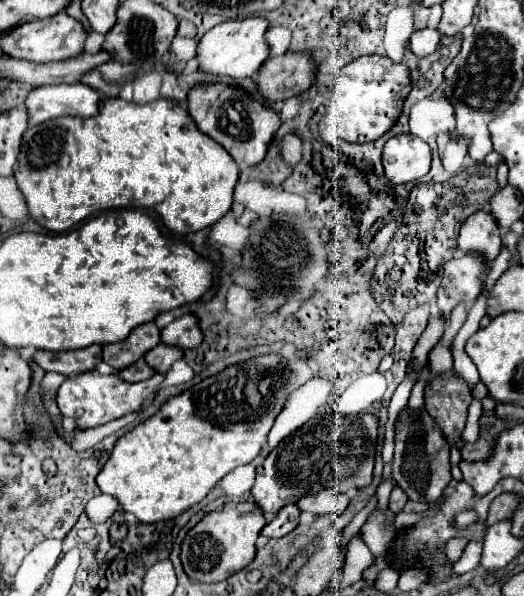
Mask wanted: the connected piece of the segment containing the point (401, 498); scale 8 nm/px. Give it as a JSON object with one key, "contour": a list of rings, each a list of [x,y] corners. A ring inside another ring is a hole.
{"contour":[[[395,487],[393,491],[391,491],[391,499],[389,499],[389,511],[393,513],[393,515],[397,515],[397,513],[401,513],[403,511],[403,507],[407,505],[407,495],[403,493],[403,489],[401,487]]]}

